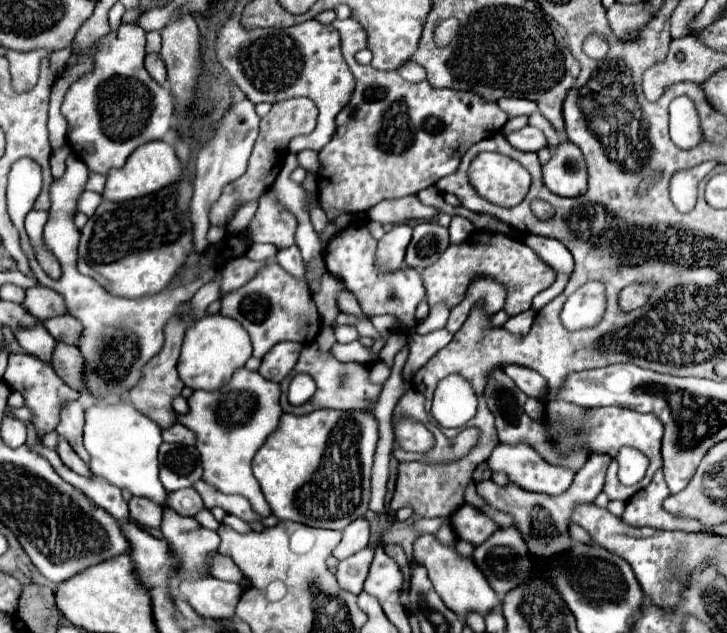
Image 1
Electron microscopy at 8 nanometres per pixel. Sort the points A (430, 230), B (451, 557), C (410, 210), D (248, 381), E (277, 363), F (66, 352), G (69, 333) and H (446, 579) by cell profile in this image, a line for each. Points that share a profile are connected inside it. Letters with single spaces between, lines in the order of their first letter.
A
B H
C
D
E
F
G

